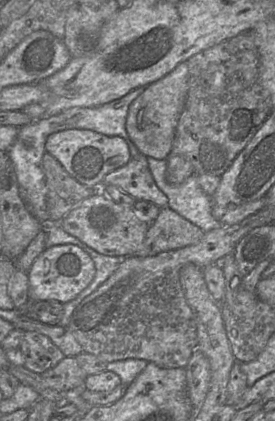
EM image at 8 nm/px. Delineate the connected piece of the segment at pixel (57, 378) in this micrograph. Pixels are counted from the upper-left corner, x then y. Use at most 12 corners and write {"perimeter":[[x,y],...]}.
{"perimeter":[[64,357],[41,374],[59,393],[84,385],[86,373],[75,357]]}

